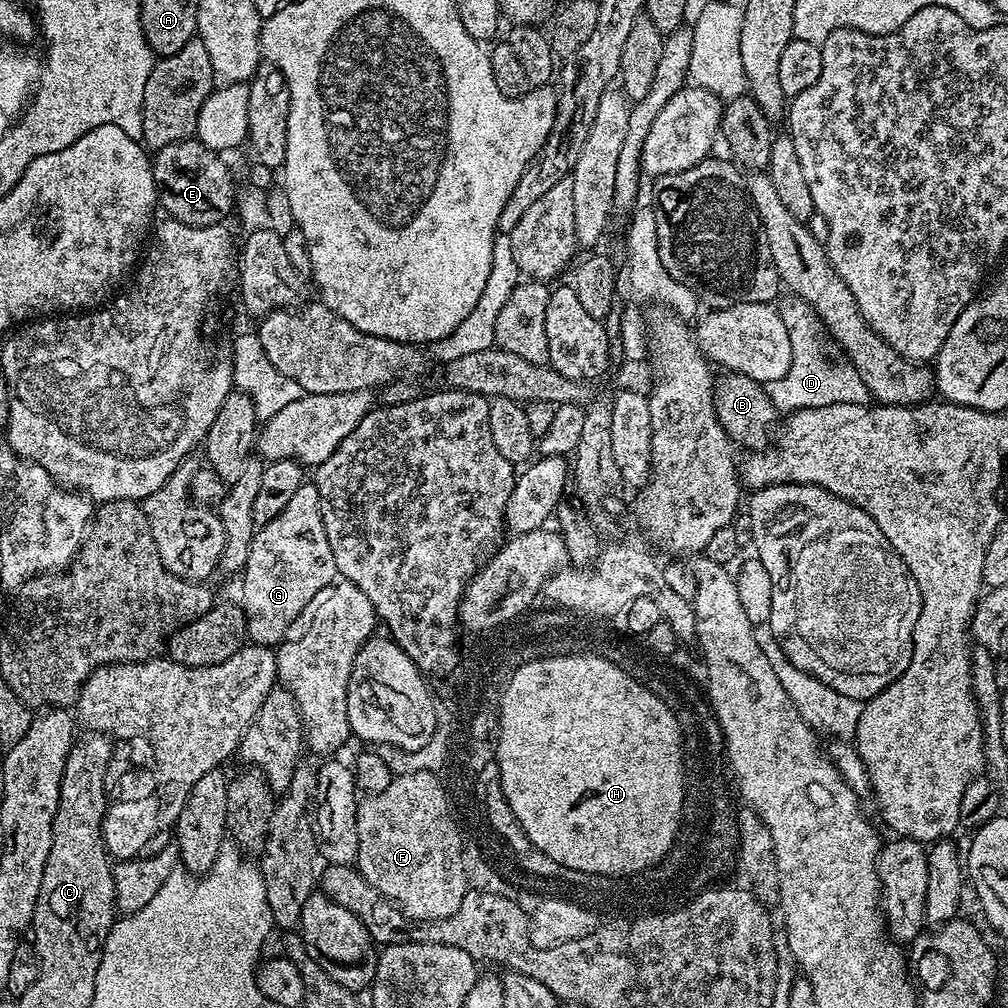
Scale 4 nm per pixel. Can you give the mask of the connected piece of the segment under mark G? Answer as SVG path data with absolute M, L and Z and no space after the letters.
M306 482L290 498L290 503L278 518L259 525L256 537L250 546L250 558L246 558L242 569L244 581L240 584L239 603L244 610L248 623L248 640L254 644L276 646L289 635L288 627L299 621L300 615L306 610L310 598L318 594L326 586L330 586L338 576L334 554L330 550L330 542L326 538L326 526L322 522L320 495L315 483Z

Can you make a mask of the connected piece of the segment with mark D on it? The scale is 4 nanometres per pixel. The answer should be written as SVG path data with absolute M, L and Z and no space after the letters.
M789 295L785 304L779 305L782 322L786 322L786 330L790 334L790 346L792 347L792 361L790 370L782 374L774 382L766 387L768 397L774 402L774 406L784 414L791 414L797 408L817 408L818 406L830 406L831 404L867 404L870 397L862 378L852 365L844 362L835 364L824 357L820 349L820 340L816 337L818 321L816 313L811 306L798 296Z

